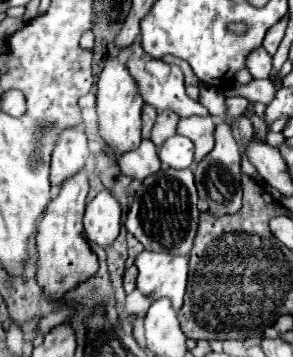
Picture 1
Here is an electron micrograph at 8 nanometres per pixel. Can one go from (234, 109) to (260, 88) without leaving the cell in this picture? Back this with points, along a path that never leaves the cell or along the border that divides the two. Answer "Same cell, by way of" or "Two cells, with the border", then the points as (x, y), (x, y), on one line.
Two cells, with the border (227, 99), (232, 97), (244, 97), (245, 99), (248, 99), (248, 101), (251, 102)

